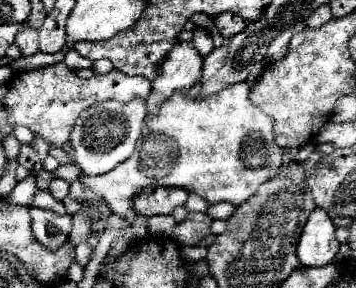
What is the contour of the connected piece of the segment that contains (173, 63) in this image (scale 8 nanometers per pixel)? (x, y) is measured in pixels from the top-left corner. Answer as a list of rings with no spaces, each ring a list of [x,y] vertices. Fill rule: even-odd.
[[[176,43],[168,51],[166,59],[158,69],[158,77],[152,81],[152,93],[146,99],[148,111],[156,113],[160,103],[168,99],[174,91],[188,91],[200,81],[200,67],[204,57],[196,53],[196,47],[188,43]]]

